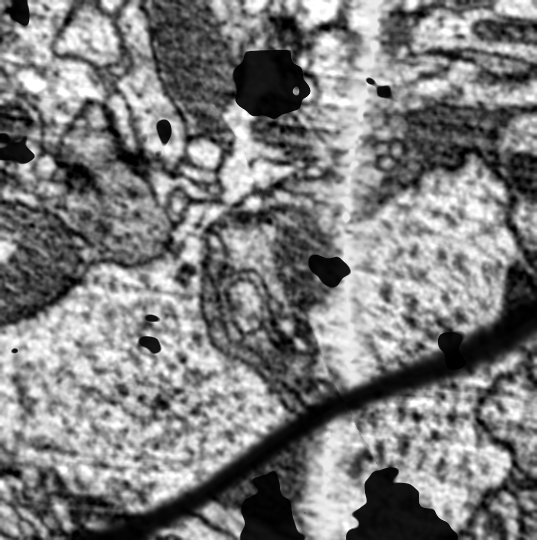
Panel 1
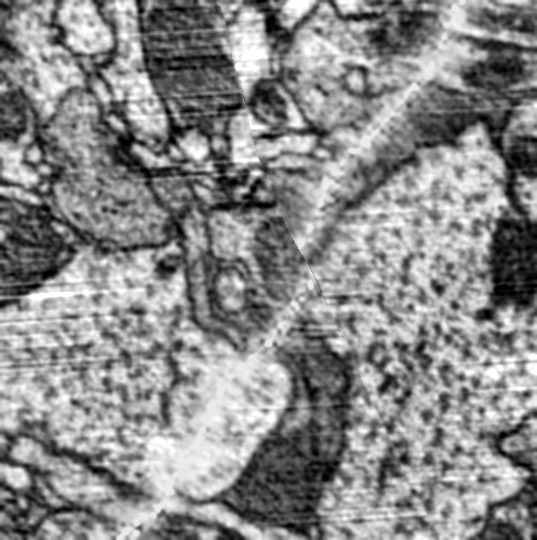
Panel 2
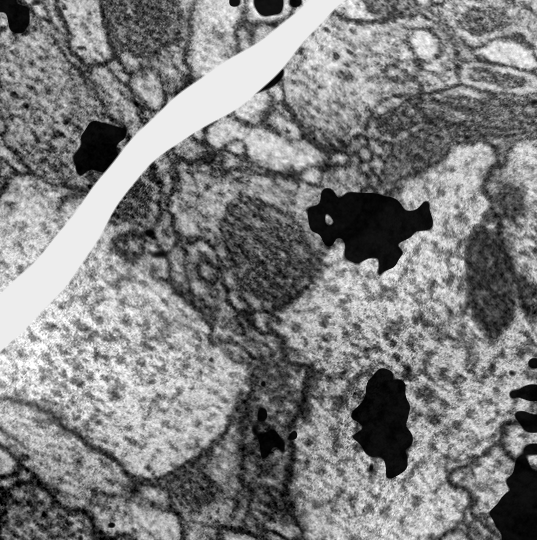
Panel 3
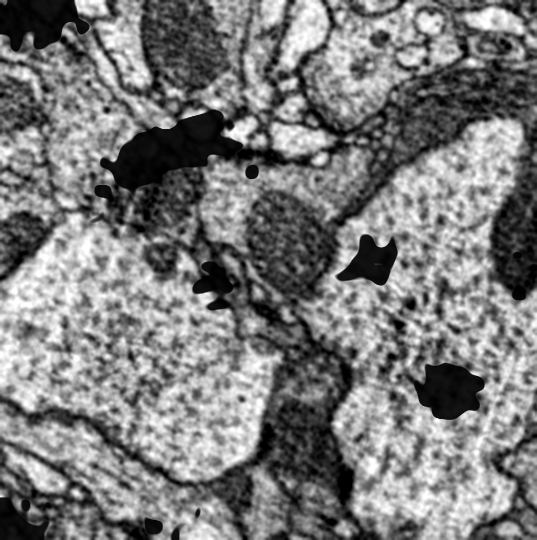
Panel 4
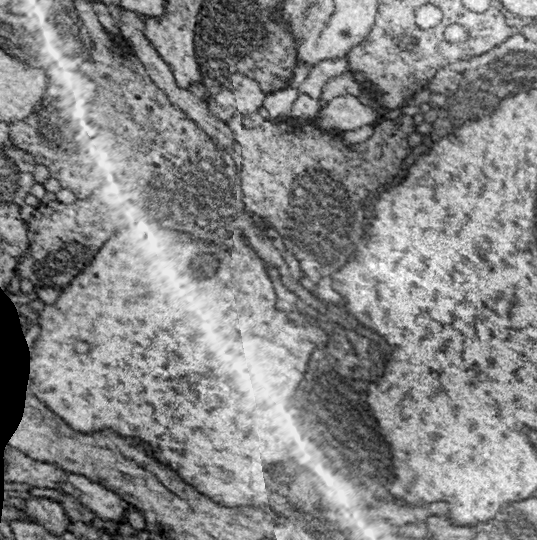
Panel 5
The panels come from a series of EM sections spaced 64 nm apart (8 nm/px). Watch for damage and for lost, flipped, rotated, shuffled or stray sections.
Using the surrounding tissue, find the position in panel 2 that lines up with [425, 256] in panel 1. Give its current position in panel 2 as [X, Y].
[420, 232]

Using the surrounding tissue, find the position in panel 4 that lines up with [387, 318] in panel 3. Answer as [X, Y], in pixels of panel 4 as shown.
[411, 299]

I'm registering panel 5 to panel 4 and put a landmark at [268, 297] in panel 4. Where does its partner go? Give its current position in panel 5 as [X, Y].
[306, 270]

